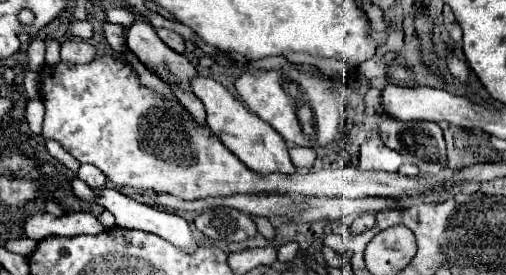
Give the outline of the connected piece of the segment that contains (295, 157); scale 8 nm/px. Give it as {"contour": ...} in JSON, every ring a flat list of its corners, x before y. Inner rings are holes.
{"contour":[[292,147,290,159,296,167,312,167,312,163,316,159,316,149,312,149,312,147]]}

